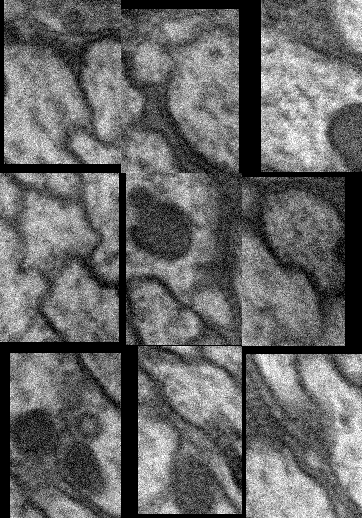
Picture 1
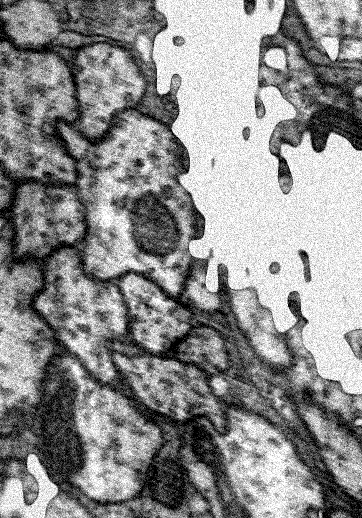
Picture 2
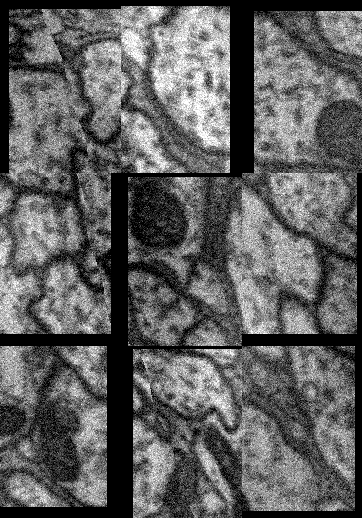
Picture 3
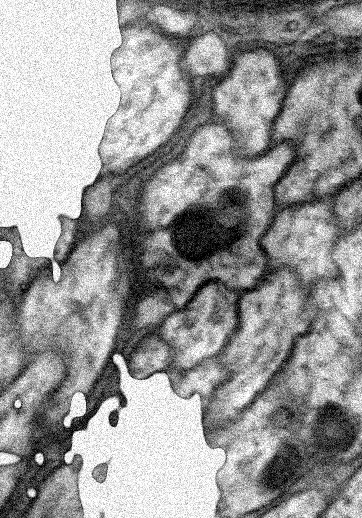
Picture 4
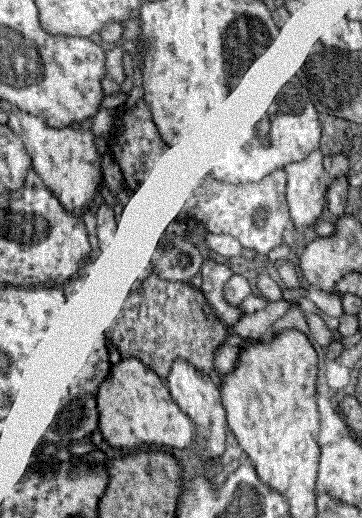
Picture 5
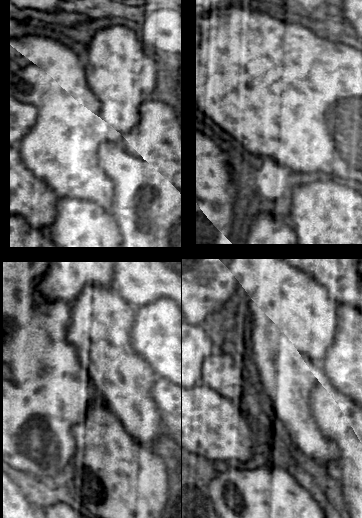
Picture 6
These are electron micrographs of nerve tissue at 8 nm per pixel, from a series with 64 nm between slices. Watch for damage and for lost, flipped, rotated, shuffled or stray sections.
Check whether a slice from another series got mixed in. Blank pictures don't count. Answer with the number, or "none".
5

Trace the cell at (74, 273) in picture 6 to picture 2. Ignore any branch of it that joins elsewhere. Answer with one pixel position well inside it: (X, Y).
(44, 217)

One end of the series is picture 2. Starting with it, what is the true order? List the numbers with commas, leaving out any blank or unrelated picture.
2, 3, 1, 4, 6

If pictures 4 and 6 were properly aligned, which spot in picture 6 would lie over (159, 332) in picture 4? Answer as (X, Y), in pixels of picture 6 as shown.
(210, 345)

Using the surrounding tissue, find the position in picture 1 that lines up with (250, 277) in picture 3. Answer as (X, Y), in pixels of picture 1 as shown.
(242, 306)

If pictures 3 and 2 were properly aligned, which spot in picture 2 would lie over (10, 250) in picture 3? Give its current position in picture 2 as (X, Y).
(16, 248)

